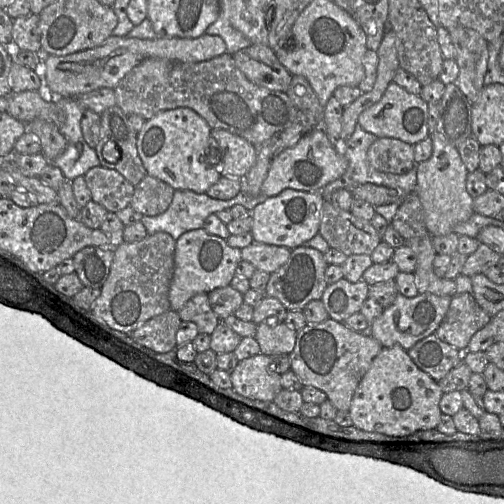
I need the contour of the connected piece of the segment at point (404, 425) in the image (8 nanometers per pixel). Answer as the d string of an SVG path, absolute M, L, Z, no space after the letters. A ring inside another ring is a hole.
M399 344L383 347L354 393L349 408L352 425L363 431L391 436L435 429L442 415L440 400L443 393L439 384L421 370Z

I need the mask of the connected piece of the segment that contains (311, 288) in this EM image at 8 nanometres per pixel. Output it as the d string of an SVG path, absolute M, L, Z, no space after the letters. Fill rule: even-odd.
M298 246L291 250L288 260L270 274L264 295L278 299L286 310L300 310L312 300L319 300L328 285L325 280L326 263L323 253L307 247Z

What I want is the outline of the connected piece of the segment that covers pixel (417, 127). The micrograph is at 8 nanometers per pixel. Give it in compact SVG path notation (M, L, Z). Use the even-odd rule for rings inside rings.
M395 82L388 85L380 101L359 115L357 123L377 138L395 138L412 145L430 136L428 132L428 103L419 95L407 92Z

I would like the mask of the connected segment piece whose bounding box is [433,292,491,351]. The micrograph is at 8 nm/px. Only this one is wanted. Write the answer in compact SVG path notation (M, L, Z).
M472 293L455 294L433 334L456 349L466 351L471 337L490 321L491 316L477 304Z

